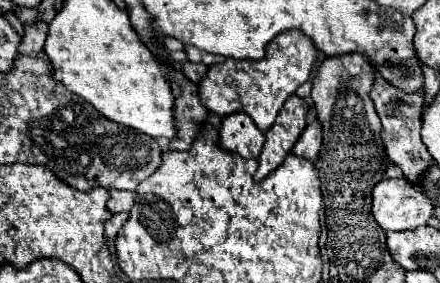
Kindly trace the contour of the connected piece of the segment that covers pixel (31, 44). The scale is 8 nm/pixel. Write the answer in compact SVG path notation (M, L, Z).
M45 22L25 26L25 36L21 38L21 44L19 44L19 54L39 54L39 52L43 52L45 36L47 36L47 24Z

